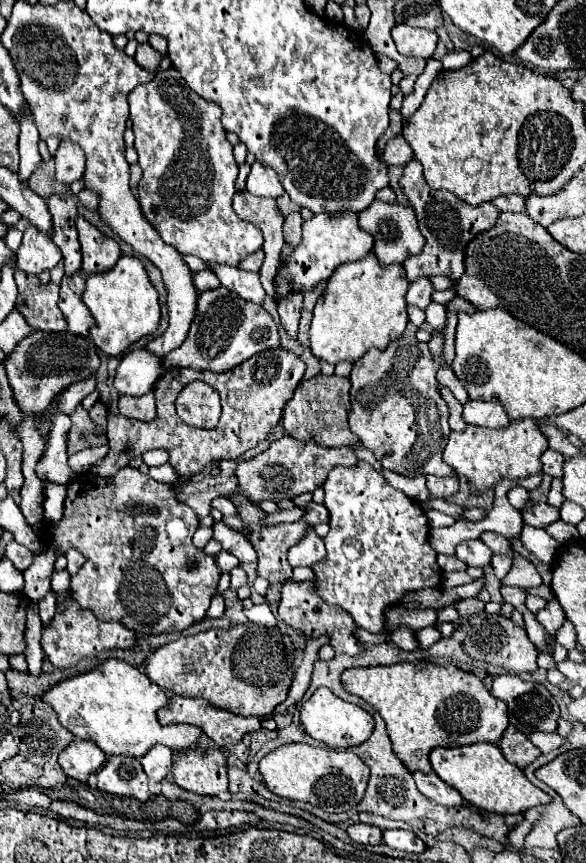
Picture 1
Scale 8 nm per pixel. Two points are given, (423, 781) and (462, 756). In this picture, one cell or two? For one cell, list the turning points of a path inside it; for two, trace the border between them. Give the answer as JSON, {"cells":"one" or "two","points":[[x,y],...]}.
{"cells":"two","points":[[433,771],[446,784],[458,790],[465,803]]}

